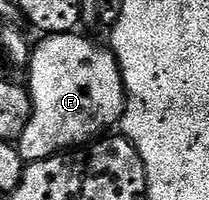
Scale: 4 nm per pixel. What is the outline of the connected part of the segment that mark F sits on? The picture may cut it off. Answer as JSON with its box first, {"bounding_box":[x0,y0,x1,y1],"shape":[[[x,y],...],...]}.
{"bounding_box":[18,33,124,164],"shape":[[[80,33],[48,35],[41,39],[44,40],[37,47],[35,44],[31,48],[26,68],[26,86],[28,94],[32,97],[32,116],[18,140],[20,156],[25,164],[37,163],[49,159],[51,155],[83,148],[99,140],[105,133],[111,132],[108,130],[115,128],[124,118],[124,78],[120,72],[120,64],[107,46],[99,47],[98,44],[83,39]]]}

